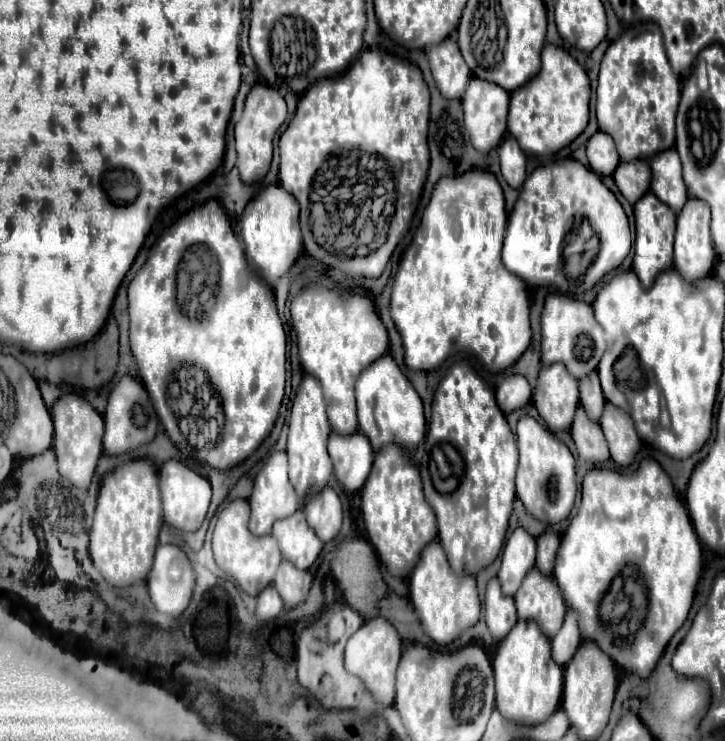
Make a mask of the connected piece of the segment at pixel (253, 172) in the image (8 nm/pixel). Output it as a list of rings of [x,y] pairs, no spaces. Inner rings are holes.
[[[259,82],[249,90],[249,94],[245,98],[243,116],[235,124],[235,148],[237,148],[237,156],[239,156],[237,168],[239,168],[243,182],[253,184],[267,174],[267,170],[271,166],[271,158],[273,158],[273,136],[281,128],[281,124],[285,122],[286,118],[285,98],[279,94],[277,88]]]

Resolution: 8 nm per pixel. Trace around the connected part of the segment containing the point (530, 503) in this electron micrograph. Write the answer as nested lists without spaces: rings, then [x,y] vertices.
[[[523,416],[517,424],[517,446],[519,446],[519,468],[517,468],[517,498],[525,508],[545,524],[557,524],[565,520],[573,508],[577,486],[575,486],[575,458],[569,448],[553,436],[553,432],[539,424],[531,416]]]

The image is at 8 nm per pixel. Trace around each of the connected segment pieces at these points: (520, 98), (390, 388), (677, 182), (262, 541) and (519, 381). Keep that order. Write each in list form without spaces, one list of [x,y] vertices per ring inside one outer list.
[[[545,44],[539,74],[511,92],[507,132],[511,132],[529,154],[555,154],[585,130],[589,120],[589,98],[591,84],[583,66],[567,50]]]
[[[383,354],[359,374],[355,384],[355,396],[359,430],[371,440],[373,450],[377,452],[379,448],[395,442],[403,446],[409,454],[413,454],[413,450],[425,436],[423,402],[391,354]]]
[[[675,148],[663,150],[649,160],[653,180],[651,180],[651,192],[673,208],[673,212],[679,212],[683,204],[687,202],[687,188],[683,184],[681,176],[681,160]]]
[[[233,500],[229,502],[217,518],[215,530],[213,530],[213,554],[217,564],[237,580],[237,584],[241,586],[243,592],[257,596],[267,584],[273,582],[275,576],[275,568],[279,566],[279,562],[283,560],[279,544],[275,540],[273,534],[269,536],[255,536],[249,532],[247,528],[249,522],[249,504],[247,500]]]
[[[509,374],[495,388],[495,398],[497,398],[499,408],[505,414],[509,414],[509,412],[525,406],[531,400],[531,386],[529,386],[525,376]]]

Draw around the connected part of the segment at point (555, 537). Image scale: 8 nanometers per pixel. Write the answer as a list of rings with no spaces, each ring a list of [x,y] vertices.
[[[547,530],[537,538],[537,564],[535,566],[547,576],[553,572],[557,548],[559,548],[559,534],[557,532]]]

